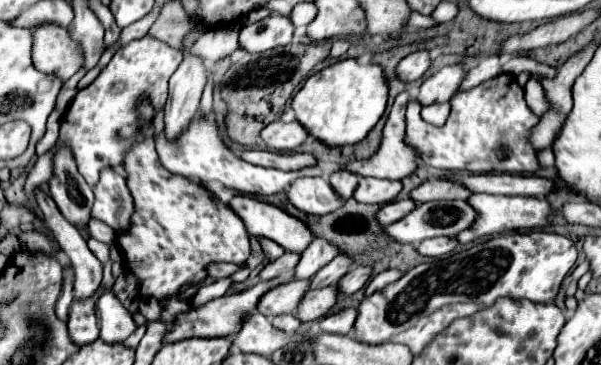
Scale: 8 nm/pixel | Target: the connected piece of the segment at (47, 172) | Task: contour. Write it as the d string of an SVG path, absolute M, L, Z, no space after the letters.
M142 37L136 41L130 41L126 47L120 47L110 63L102 69L102 73L90 83L88 87L80 89L72 103L68 105L66 113L60 119L60 135L56 145L46 151L44 155L36 157L34 167L28 173L24 190L27 195L32 195L36 187L46 187L52 173L54 173L54 153L58 149L68 147L74 163L78 165L78 171L86 179L88 185L98 183L98 171L104 167L122 169L122 157L128 151L128 147L142 139L136 125L136 99L142 93L150 93L150 103L158 111L168 97L168 79L182 63L184 53L180 49L174 49L166 45L164 41L158 41L156 37Z

